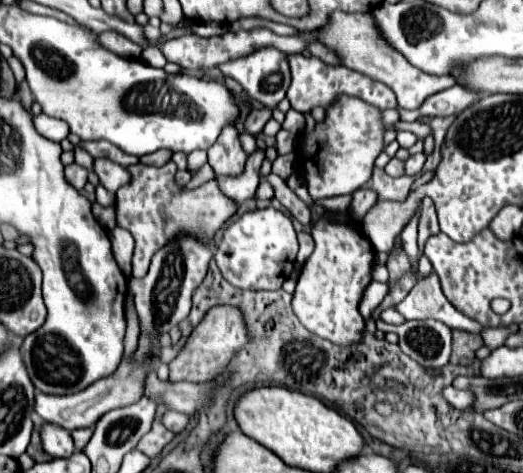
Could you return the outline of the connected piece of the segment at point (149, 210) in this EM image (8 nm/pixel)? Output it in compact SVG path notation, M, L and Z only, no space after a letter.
M173 161L159 169L143 163L127 169L131 171L131 185L125 185L115 193L115 213L117 225L127 229L135 239L133 277L137 279L145 277L151 257L167 243L167 237L171 237L179 225L203 225L203 229L207 229L207 233L213 237L215 231L237 211L237 205L217 189L217 181L209 181L193 191L179 193L179 187L173 183L173 175L177 171Z

